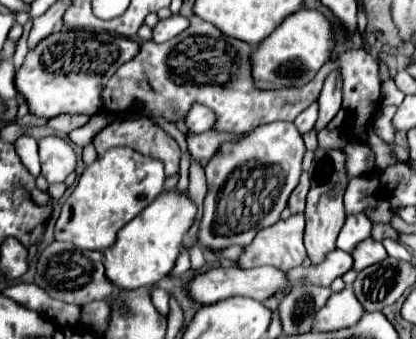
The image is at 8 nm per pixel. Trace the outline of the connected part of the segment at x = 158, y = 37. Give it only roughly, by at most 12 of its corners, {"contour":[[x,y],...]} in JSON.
{"contour":[[171,16],[153,26],[153,42],[167,42],[189,26],[187,18]]}

